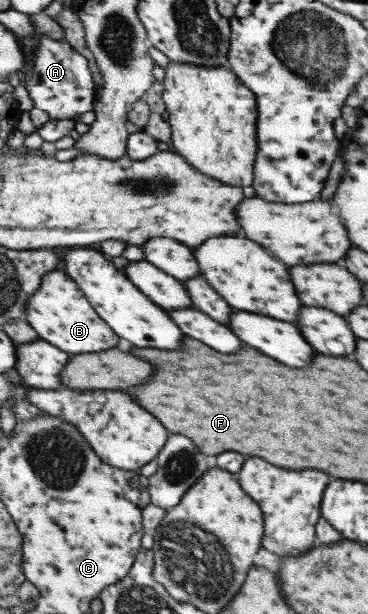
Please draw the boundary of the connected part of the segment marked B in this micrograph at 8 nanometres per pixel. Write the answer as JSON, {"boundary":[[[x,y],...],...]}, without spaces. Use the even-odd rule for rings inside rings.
{"boundary":[[[54,270],[43,276],[40,292],[28,302],[26,320],[38,331],[40,339],[72,356],[110,350],[120,342],[120,335],[96,312],[79,283],[66,270]]]}

